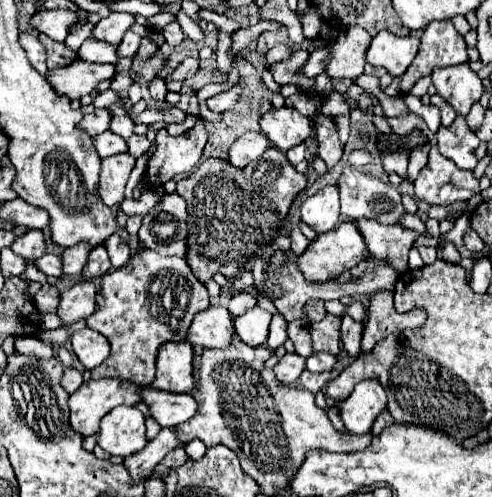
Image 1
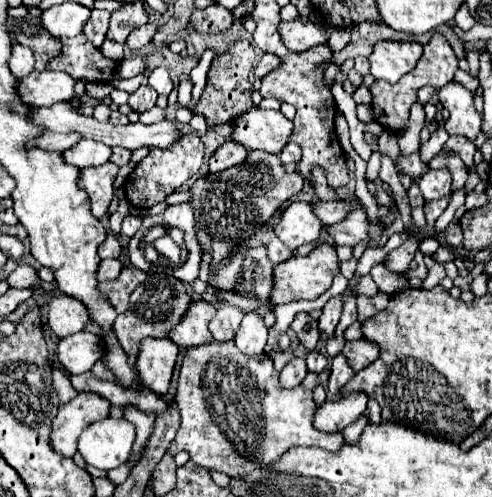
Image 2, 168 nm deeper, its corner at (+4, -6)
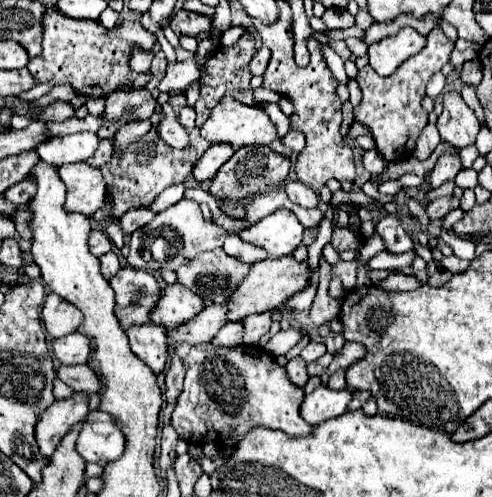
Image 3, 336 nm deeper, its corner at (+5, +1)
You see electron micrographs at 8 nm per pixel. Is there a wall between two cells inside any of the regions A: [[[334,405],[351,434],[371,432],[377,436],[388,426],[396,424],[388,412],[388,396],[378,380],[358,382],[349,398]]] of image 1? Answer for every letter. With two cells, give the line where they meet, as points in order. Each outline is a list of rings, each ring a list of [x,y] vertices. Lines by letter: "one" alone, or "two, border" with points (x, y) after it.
A: two, border (387, 411), (383, 410), (376, 417), (370, 427), (370, 431)

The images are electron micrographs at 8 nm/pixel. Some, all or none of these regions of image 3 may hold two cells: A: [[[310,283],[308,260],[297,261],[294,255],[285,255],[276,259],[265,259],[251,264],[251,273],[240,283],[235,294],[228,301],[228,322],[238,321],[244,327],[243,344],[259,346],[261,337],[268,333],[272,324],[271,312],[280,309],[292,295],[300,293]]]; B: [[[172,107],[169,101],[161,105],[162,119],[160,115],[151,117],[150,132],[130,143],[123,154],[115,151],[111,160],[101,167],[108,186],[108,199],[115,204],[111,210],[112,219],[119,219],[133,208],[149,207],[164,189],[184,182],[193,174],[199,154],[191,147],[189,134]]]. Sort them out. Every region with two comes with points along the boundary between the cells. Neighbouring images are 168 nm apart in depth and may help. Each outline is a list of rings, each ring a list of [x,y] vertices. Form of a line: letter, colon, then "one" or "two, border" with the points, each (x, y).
A: two, border (270, 312), (264, 311), (246, 315), (241, 321)
B: two, border (160, 119), (154, 127), (161, 139), (175, 148), (190, 146)

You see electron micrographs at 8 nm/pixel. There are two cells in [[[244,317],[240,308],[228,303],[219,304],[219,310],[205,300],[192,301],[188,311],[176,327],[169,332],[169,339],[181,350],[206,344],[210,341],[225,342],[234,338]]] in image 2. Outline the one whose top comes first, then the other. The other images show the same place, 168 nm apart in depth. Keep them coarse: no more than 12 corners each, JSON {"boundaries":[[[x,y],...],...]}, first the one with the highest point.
{"boundaries":[[[192,301],[169,339],[181,350],[209,343],[216,307]],[[228,303],[209,324],[212,341],[234,338],[244,317]]]}

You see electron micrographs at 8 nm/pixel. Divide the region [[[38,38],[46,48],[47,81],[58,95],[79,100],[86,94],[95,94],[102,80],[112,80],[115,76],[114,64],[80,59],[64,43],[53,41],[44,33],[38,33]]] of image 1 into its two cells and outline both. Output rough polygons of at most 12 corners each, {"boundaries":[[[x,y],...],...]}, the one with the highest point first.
{"boundaries":[[[44,33],[38,38],[46,48],[48,70],[70,66],[79,59],[62,42]],[[79,58],[48,70],[58,95],[79,100],[112,80],[114,64]]]}

